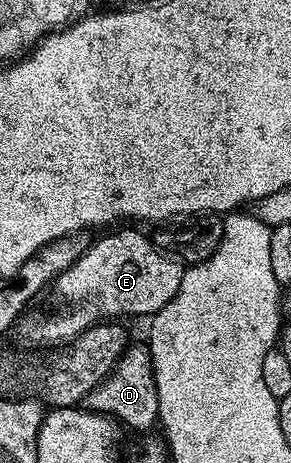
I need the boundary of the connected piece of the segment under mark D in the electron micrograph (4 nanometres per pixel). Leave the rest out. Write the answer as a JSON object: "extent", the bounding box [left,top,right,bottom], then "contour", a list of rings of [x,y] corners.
{"extent":[82,345,159,433],"contour":[[[129,345],[119,358],[115,368],[95,388],[87,393],[82,403],[83,409],[97,414],[113,417],[121,425],[147,433],[152,426],[157,425],[159,419],[157,386],[154,384],[152,358],[145,345]]]}

